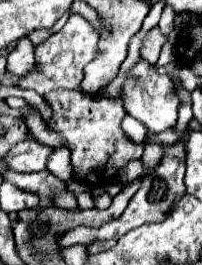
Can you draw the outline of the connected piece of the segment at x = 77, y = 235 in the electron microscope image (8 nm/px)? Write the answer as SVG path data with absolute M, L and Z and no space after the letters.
M185 139L177 141L175 145L165 145L165 157L161 159L161 165L157 167L155 171L155 177L153 179L153 185L151 185L151 191L149 191L149 197L147 199L141 199L137 193L133 197L133 203L137 209L125 209L123 215L119 219L113 219L109 223L105 223L103 227L99 229L93 229L93 227L75 227L71 231L67 231L63 237L61 237L61 245L63 247L71 247L71 245L77 245L77 243L93 243L97 239L119 239L123 237L127 231L139 227L139 225L145 225L145 223L153 223L153 217L167 217L167 213L171 211L171 207L185 195L185 187L183 187L183 177L185 177L185 167L183 167L183 159L185 159Z

